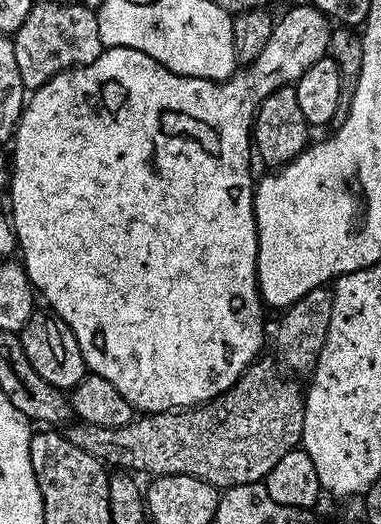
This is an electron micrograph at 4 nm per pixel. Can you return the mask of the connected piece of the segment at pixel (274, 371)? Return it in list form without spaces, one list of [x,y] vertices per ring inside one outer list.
[[[266,356],[259,357],[238,377],[232,388],[212,400],[201,402],[199,406],[165,410],[159,414],[142,414],[115,430],[74,420],[65,427],[65,436],[69,442],[76,444],[76,448],[84,448],[88,456],[96,456],[96,460],[107,467],[117,468],[122,472],[150,474],[149,476],[196,476],[216,488],[262,482],[268,472],[276,468],[280,456],[299,449],[304,432],[306,400],[303,387],[298,387],[293,382],[295,379],[287,376],[283,367],[277,361],[274,362],[269,362]]]

